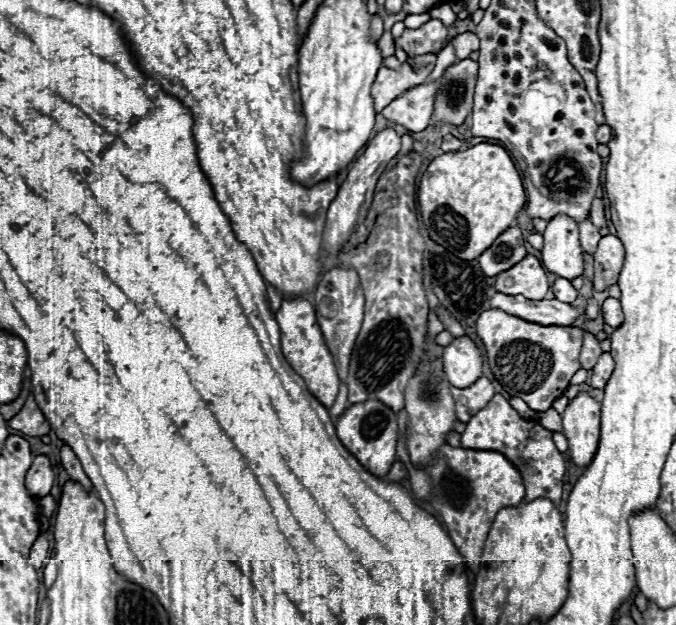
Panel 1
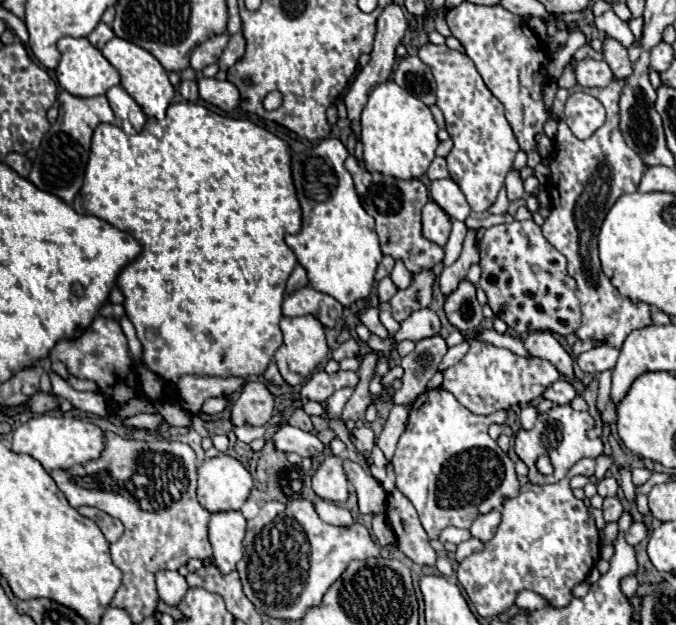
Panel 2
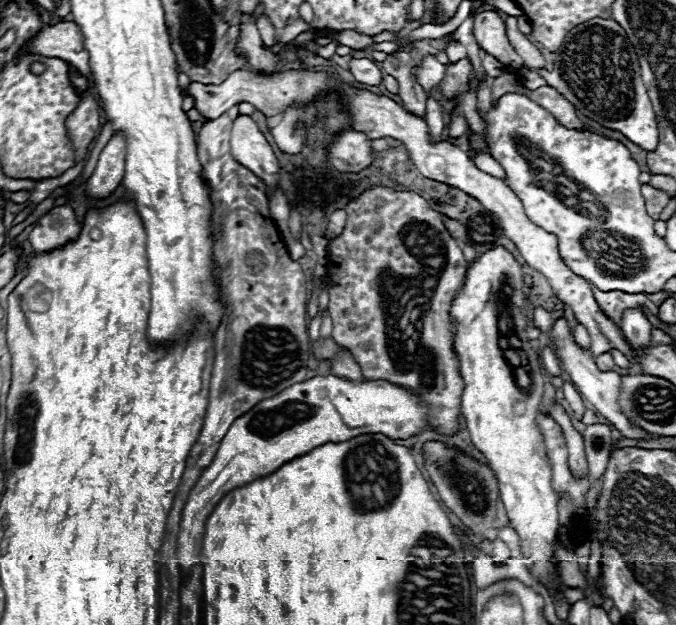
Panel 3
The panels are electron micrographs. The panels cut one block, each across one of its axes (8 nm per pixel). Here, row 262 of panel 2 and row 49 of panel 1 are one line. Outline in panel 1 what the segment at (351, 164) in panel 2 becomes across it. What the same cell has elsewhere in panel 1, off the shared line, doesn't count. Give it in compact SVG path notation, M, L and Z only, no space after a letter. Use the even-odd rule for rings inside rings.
M430 20L418 30L404 30L404 34L396 40L396 46L404 48L408 56L420 56L420 54L436 54L444 48L448 42L448 26L444 26L440 20Z

